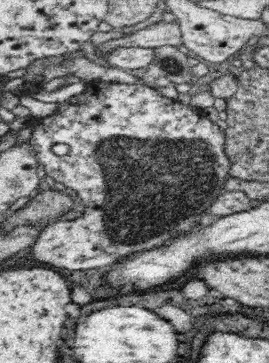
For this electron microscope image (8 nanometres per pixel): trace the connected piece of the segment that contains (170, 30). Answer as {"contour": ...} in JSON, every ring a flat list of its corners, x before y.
{"contour":[[164,20,145,29,135,31,121,38,115,38,95,46,94,54,106,60,106,56,118,48,141,47,156,49,162,46,181,45,181,31,178,23,165,23]]}

